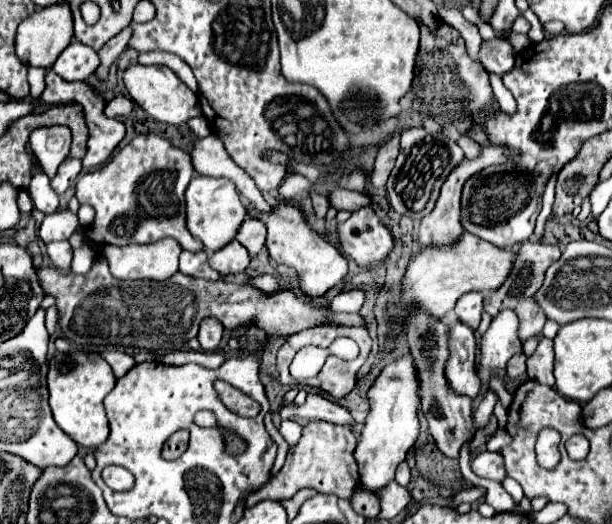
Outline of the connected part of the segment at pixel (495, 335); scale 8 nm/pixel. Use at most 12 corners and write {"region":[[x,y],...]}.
{"region":[[500,312],[482,336],[480,378],[498,375],[508,392],[506,362],[522,352],[518,318]]}

